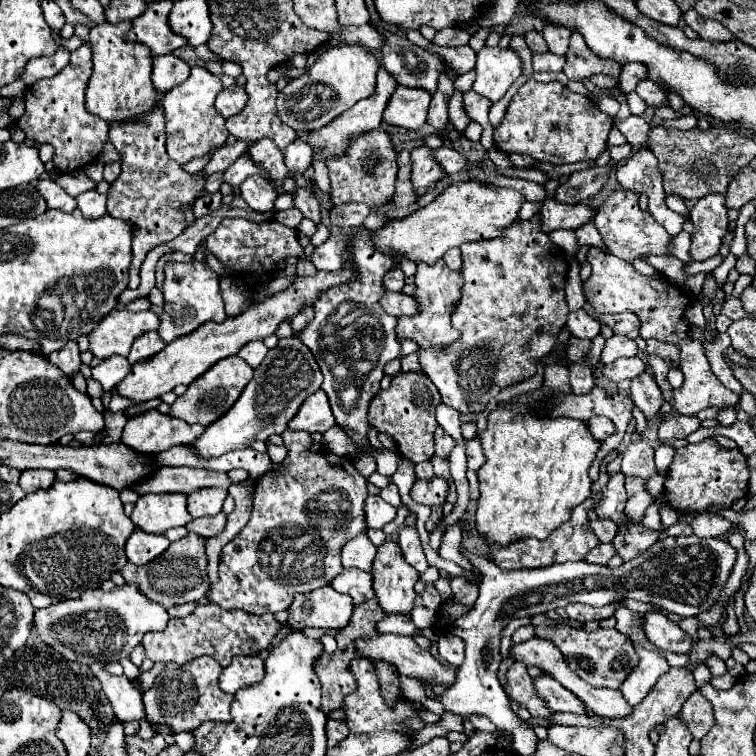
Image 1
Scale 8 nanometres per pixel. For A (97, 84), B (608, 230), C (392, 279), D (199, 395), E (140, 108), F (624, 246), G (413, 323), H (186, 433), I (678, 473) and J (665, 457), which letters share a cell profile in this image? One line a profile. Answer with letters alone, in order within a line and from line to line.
A E
B F
C
D
G
H
I
J

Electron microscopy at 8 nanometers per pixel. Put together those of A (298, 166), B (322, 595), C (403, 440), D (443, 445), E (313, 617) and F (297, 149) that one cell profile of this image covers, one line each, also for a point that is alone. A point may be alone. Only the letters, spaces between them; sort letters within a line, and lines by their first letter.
A F
B E
C
D

